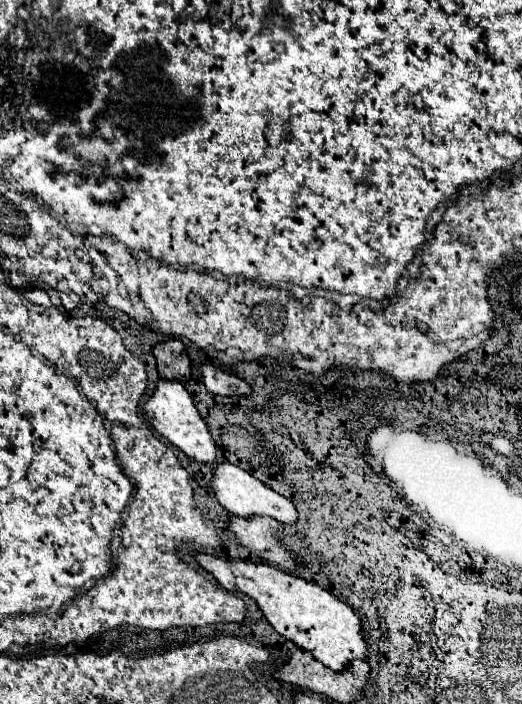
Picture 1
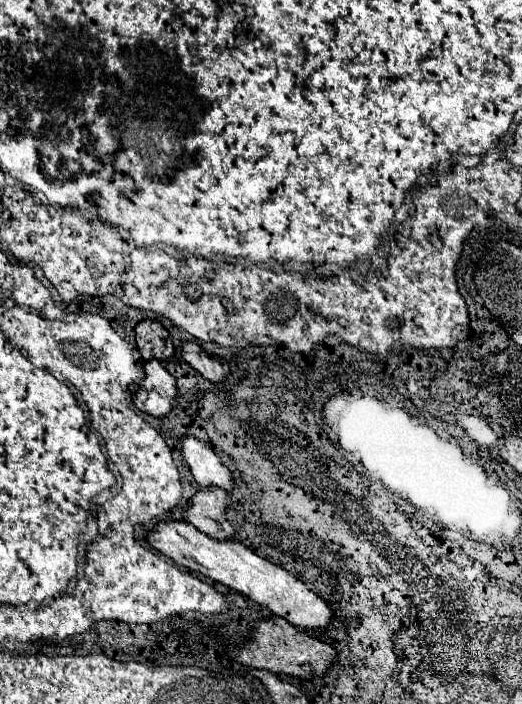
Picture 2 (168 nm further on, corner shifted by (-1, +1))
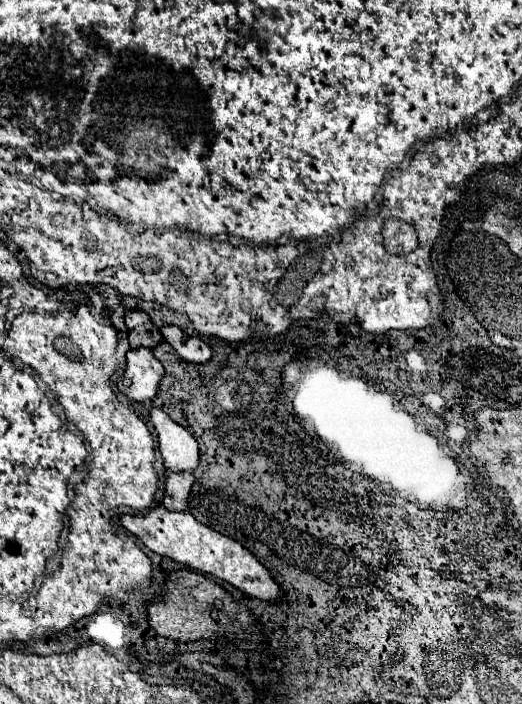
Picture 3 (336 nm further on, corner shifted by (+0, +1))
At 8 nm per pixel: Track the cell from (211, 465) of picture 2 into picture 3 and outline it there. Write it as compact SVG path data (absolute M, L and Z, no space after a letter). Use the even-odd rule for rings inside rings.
M150 407L150 421L158 435L164 467L170 471L194 471L200 463L196 439L158 407Z

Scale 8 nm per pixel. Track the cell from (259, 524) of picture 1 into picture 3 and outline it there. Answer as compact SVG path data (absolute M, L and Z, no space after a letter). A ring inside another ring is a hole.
M186 471L168 473L162 505L170 511L184 511L192 483L194 483L192 473L186 473Z

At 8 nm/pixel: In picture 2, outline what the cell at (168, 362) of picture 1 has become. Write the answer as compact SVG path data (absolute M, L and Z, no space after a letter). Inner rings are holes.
M145 319L135 327L137 333L137 347L145 361L157 359L157 361L171 361L175 357L175 347L171 341L169 331L159 323Z

